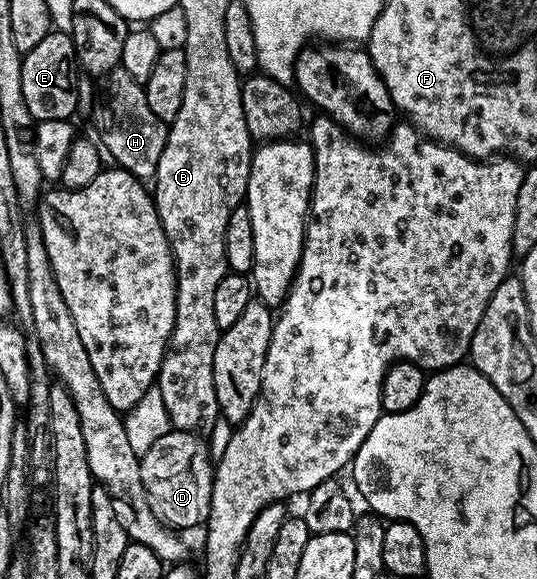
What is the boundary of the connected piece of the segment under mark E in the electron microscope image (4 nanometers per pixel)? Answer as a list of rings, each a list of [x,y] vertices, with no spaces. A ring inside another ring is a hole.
[[[48,33],[46,39],[34,47],[34,51],[25,53],[22,63],[22,96],[26,99],[26,107],[30,107],[33,122],[69,120],[80,101],[80,77],[82,70],[76,60],[71,33]]]

